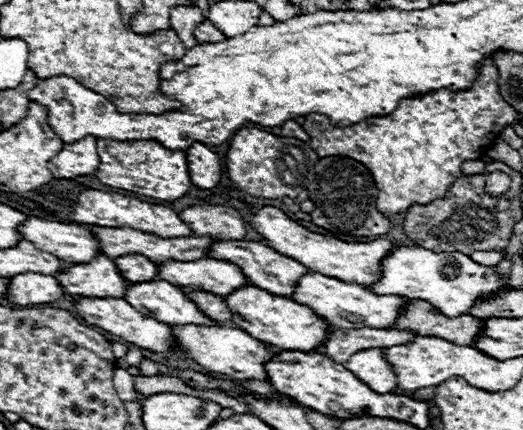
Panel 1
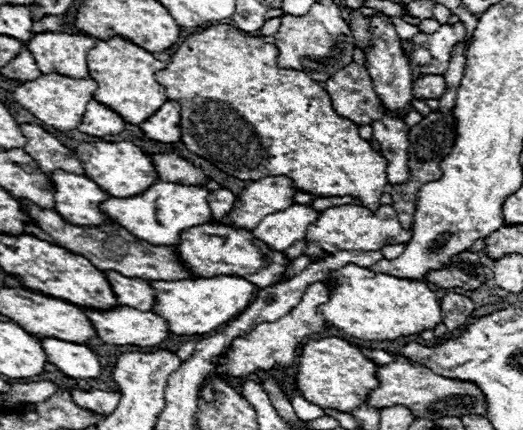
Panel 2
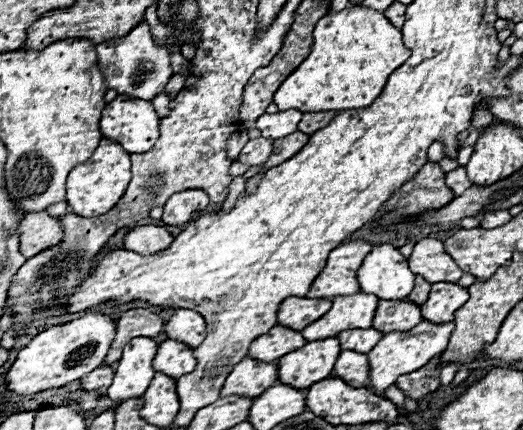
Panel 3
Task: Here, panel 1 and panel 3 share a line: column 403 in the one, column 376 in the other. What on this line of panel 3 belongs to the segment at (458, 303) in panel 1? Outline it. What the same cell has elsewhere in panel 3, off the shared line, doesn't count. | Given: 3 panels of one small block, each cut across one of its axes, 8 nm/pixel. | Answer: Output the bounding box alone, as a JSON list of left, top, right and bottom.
[358,244,416,300]

